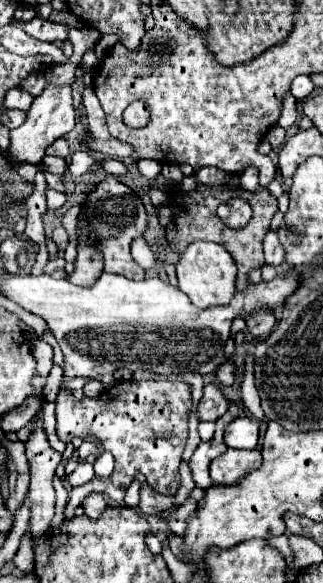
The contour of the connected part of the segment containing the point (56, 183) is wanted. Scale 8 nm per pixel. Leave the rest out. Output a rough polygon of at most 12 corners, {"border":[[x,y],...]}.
{"border":[[41,163],[38,170],[45,175],[48,187],[64,193],[61,176],[49,173]]}

